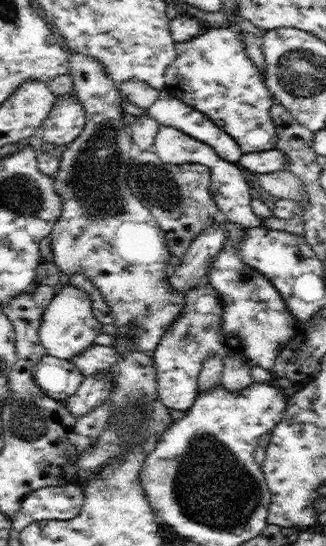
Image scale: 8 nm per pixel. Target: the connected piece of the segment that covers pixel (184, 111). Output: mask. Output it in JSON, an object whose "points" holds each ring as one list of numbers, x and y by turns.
{"points":[[164,90,148,108,148,114,160,125,175,127,187,133,187,136,210,145,219,157,231,163,237,163,243,154,237,141,209,120,204,113,175,97,170,97]]}

